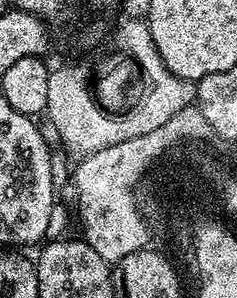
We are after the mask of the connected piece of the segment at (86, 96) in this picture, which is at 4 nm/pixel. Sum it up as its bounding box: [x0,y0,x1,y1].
[46,21,196,156]

